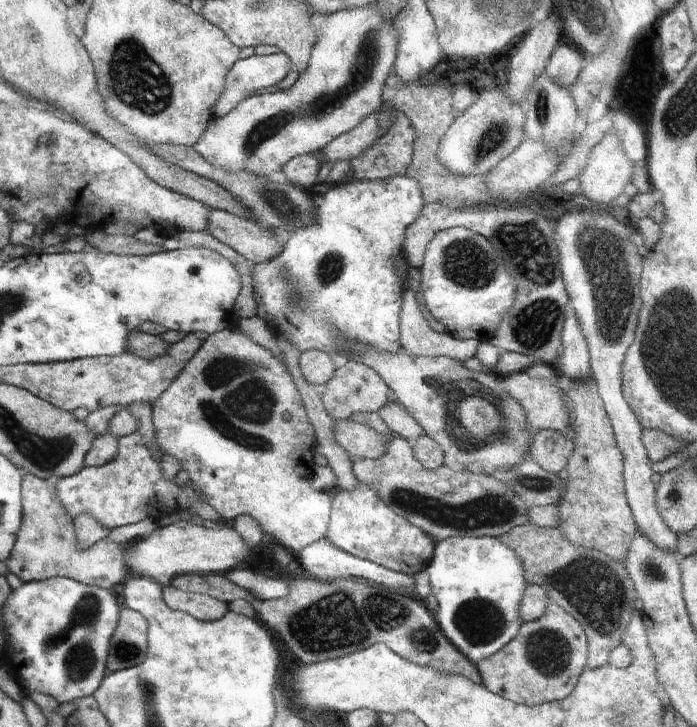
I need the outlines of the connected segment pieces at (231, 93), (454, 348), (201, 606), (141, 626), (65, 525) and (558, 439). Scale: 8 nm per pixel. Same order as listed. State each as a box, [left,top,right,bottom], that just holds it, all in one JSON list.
[[215,51,296,116],[398,288,480,363],[161,586,230,622],[106,608,148,672],[5,473,130,589],[528,430,574,472]]

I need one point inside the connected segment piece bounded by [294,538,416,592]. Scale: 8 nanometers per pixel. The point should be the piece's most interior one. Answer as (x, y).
(322, 560)

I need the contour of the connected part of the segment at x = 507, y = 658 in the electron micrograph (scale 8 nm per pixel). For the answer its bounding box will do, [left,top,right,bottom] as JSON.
[475,603,589,705]

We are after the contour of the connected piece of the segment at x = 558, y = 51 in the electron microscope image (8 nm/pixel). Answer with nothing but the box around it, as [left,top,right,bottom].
[543,44,584,86]

